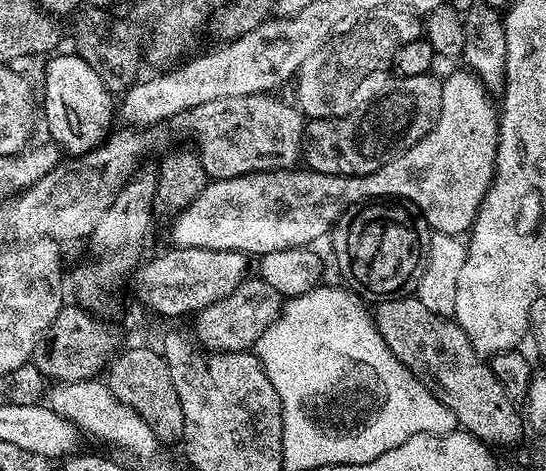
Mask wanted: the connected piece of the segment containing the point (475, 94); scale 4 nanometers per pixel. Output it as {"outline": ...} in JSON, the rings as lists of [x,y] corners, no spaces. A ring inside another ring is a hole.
{"outline":[[[461,69],[462,71],[454,71],[450,76],[442,79],[442,100],[440,101],[440,113],[438,119],[434,123],[434,128],[426,134],[423,139],[416,141],[416,145],[412,145],[408,150],[401,151],[393,159],[387,161],[386,164],[380,165],[372,173],[366,176],[344,176],[344,175],[325,175],[324,173],[314,170],[287,169],[284,171],[257,171],[251,175],[241,175],[240,177],[232,177],[231,179],[216,179],[207,182],[206,187],[198,194],[194,200],[188,204],[184,210],[177,212],[173,216],[174,224],[170,227],[170,235],[173,246],[187,247],[188,249],[224,249],[225,251],[240,251],[247,257],[259,257],[268,253],[276,253],[277,250],[292,250],[294,247],[309,248],[314,245],[317,239],[322,239],[331,234],[334,230],[334,224],[349,207],[356,207],[359,203],[373,201],[375,199],[397,199],[405,201],[422,216],[425,226],[431,232],[439,231],[440,233],[448,233],[449,235],[465,236],[467,232],[474,226],[474,218],[478,216],[480,205],[484,201],[484,197],[488,193],[490,183],[494,179],[494,162],[496,161],[496,149],[498,148],[498,111],[496,103],[492,100],[491,92],[469,69]]]}

